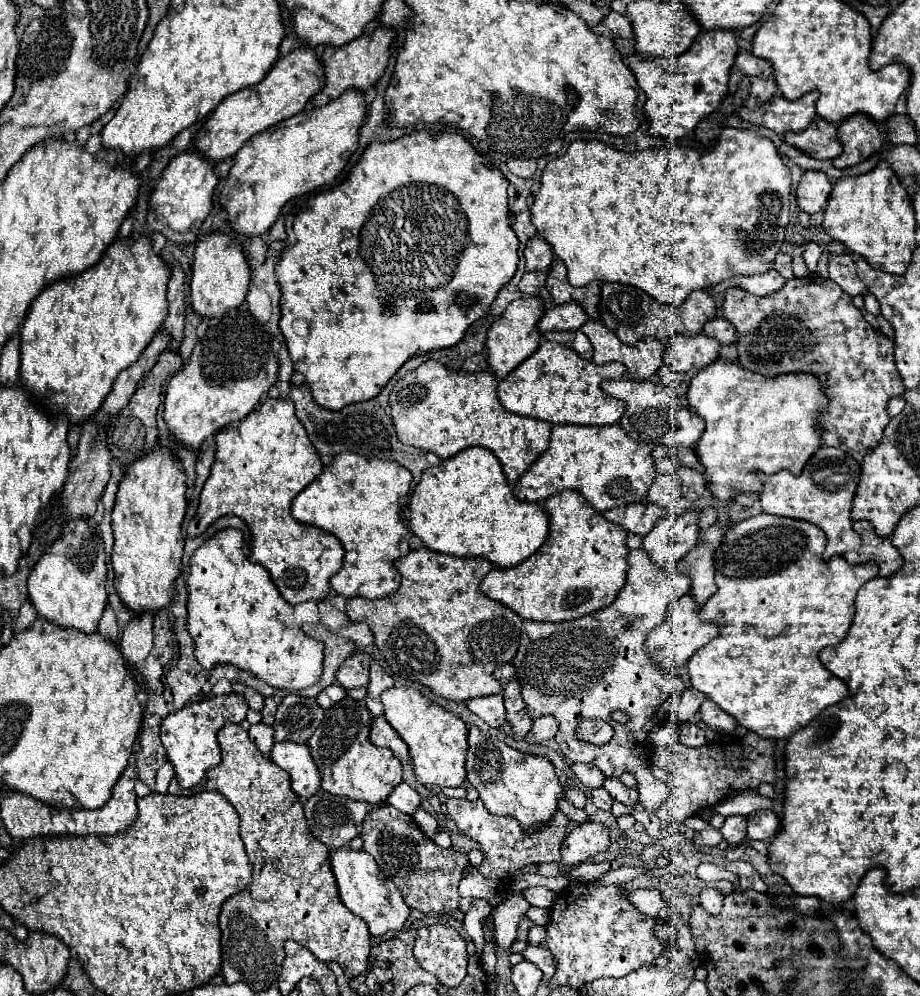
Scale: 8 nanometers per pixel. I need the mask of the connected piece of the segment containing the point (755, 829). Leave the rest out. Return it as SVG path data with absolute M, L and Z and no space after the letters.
M754 811L748 815L748 839L772 839L780 829L780 819L772 811Z

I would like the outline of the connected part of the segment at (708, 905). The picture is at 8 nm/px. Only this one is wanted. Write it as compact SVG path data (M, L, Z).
M706 887L702 893L700 893L700 905L710 913L710 915L718 915L720 909L722 909L722 899L724 895L718 891L718 889L712 889L712 887Z

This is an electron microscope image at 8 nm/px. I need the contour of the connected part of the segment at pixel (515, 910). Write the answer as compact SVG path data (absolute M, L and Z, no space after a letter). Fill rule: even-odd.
M510 893L508 899L494 909L494 931L496 931L494 939L496 939L496 947L502 953L506 953L514 943L516 927L528 907L530 905L522 897L522 893Z

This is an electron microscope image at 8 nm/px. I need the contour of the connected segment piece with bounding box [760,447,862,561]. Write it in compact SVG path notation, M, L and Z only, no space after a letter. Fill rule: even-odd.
M820 447L808 459L804 471L798 477L794 477L788 471L764 475L762 477L764 491L760 495L760 505L764 513L800 519L800 521L820 527L828 539L822 559L828 561L834 555L856 551L862 545L862 539L854 533L852 519L850 519L852 499L858 487L858 477L860 477L860 465L850 453L844 453L842 449L834 449L834 447Z

